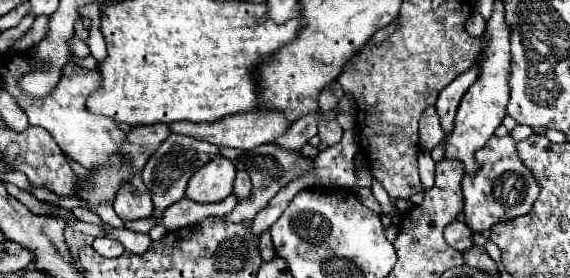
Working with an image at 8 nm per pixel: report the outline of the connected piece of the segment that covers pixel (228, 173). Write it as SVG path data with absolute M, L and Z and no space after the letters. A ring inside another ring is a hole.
M217 155L193 173L193 177L189 179L185 197L197 203L221 201L227 195L231 195L235 173L237 173L235 165L227 157Z

